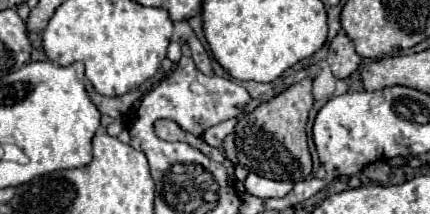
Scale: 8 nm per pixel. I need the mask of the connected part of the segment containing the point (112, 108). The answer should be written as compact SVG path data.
M88 85L88 93L92 97L92 101L96 103L96 107L104 113L110 115L112 119L122 117L124 113L128 113L128 109L142 97L142 91L130 91L124 97L102 97L100 93L96 93L96 89L92 89L92 85Z

